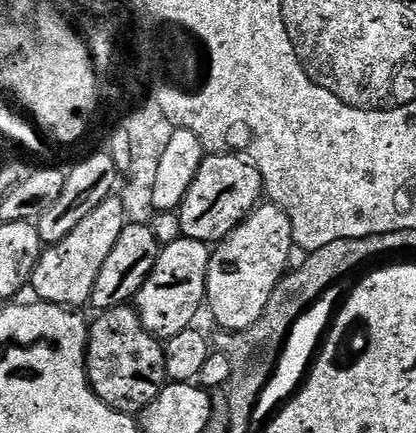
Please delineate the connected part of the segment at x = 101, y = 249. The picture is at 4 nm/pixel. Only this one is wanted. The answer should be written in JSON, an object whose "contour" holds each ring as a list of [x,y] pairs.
{"contour":[[[111,196],[94,209],[89,216],[84,216],[64,240],[47,245],[38,258],[28,286],[35,290],[37,297],[44,302],[57,306],[82,308],[89,303],[92,288],[96,288],[96,276],[100,276],[100,267],[116,245],[120,232],[124,232],[128,219],[124,212],[121,197]]]}

